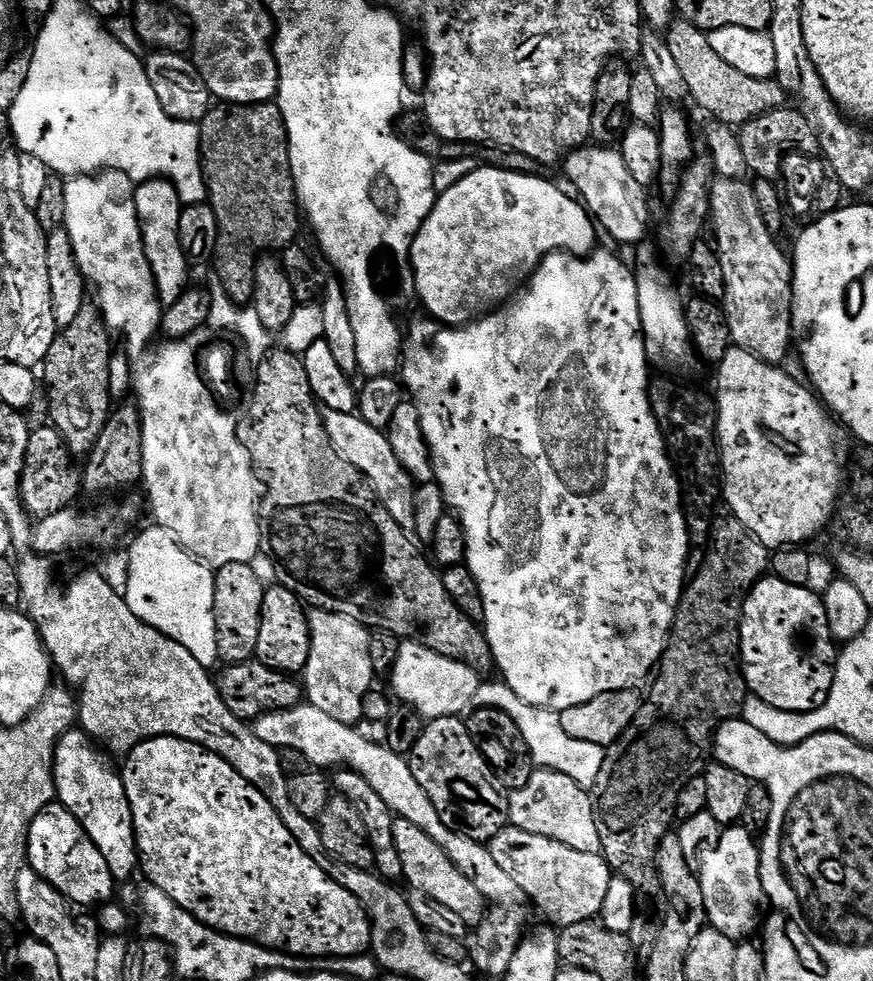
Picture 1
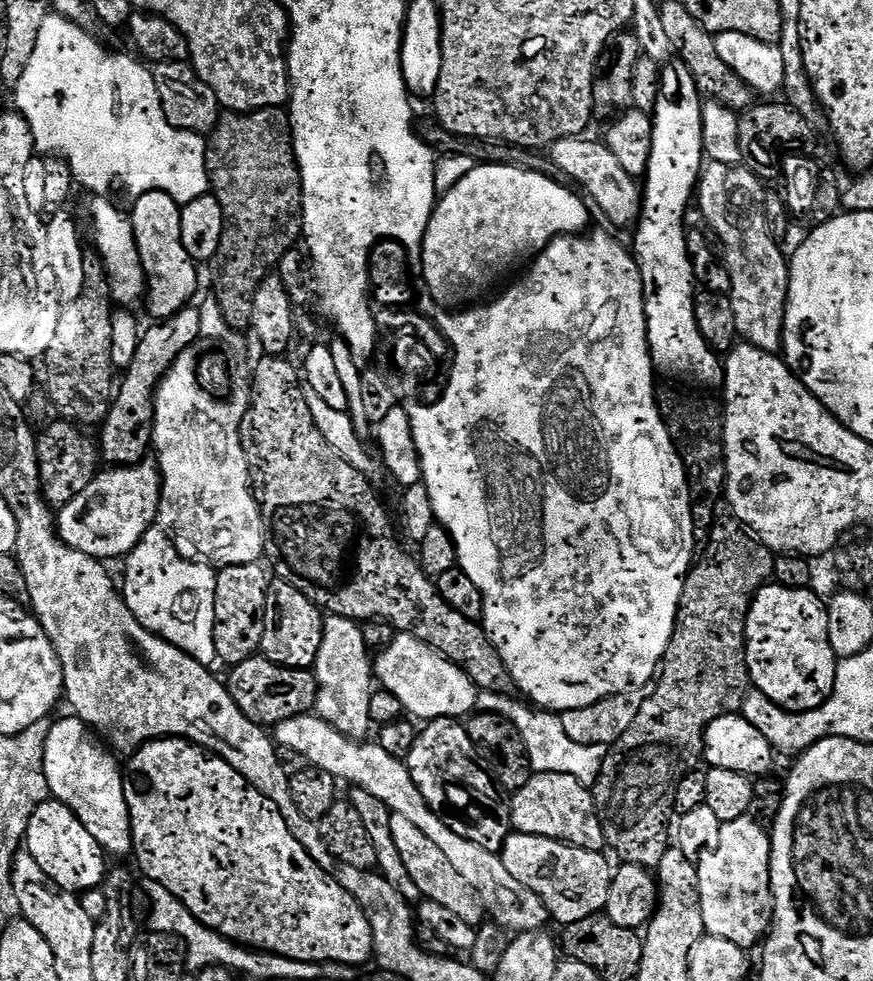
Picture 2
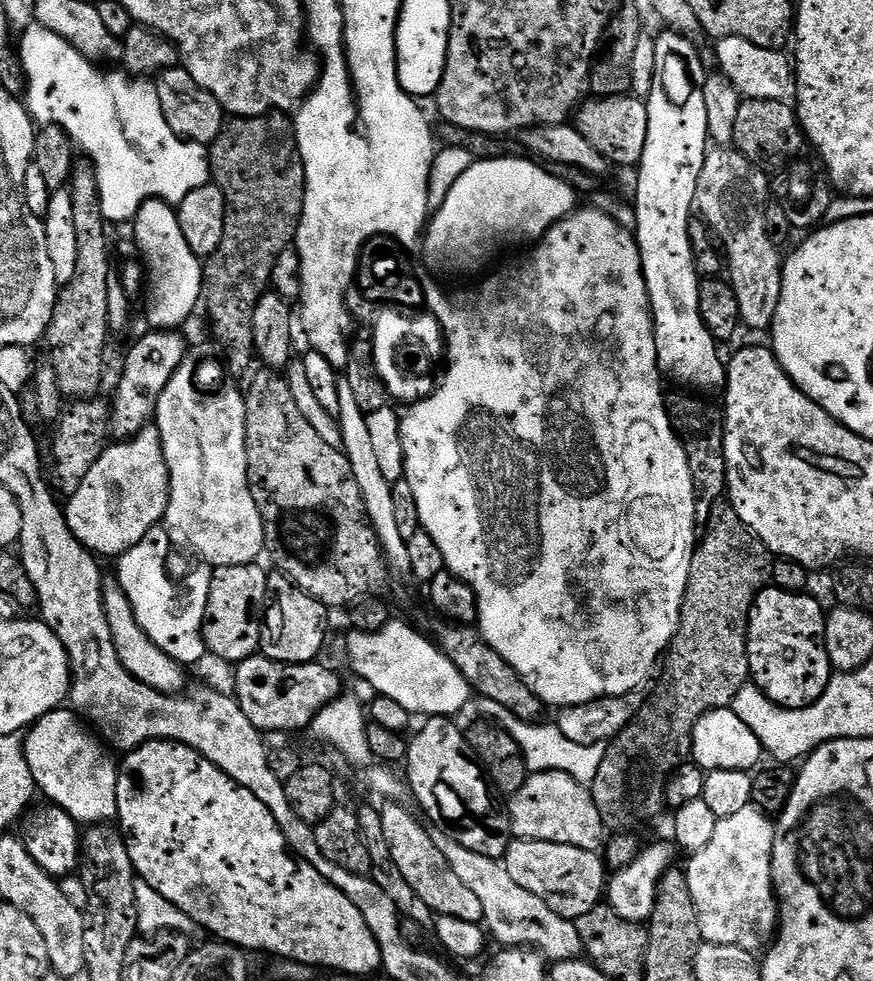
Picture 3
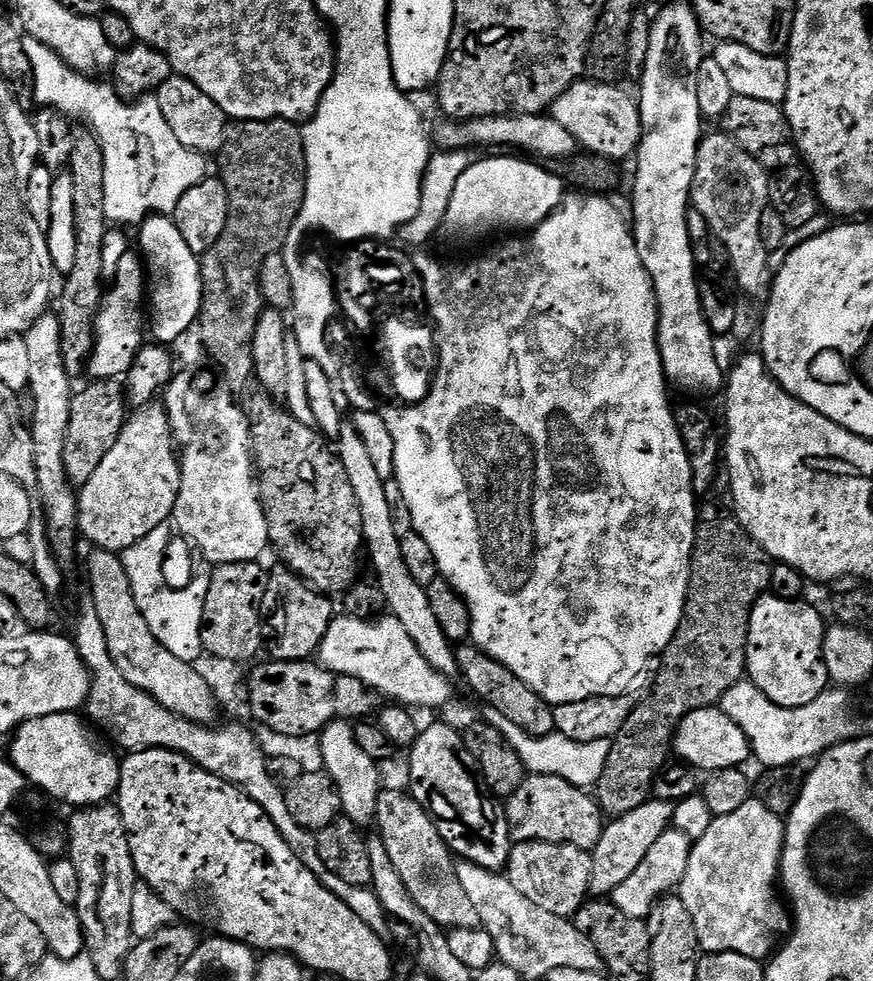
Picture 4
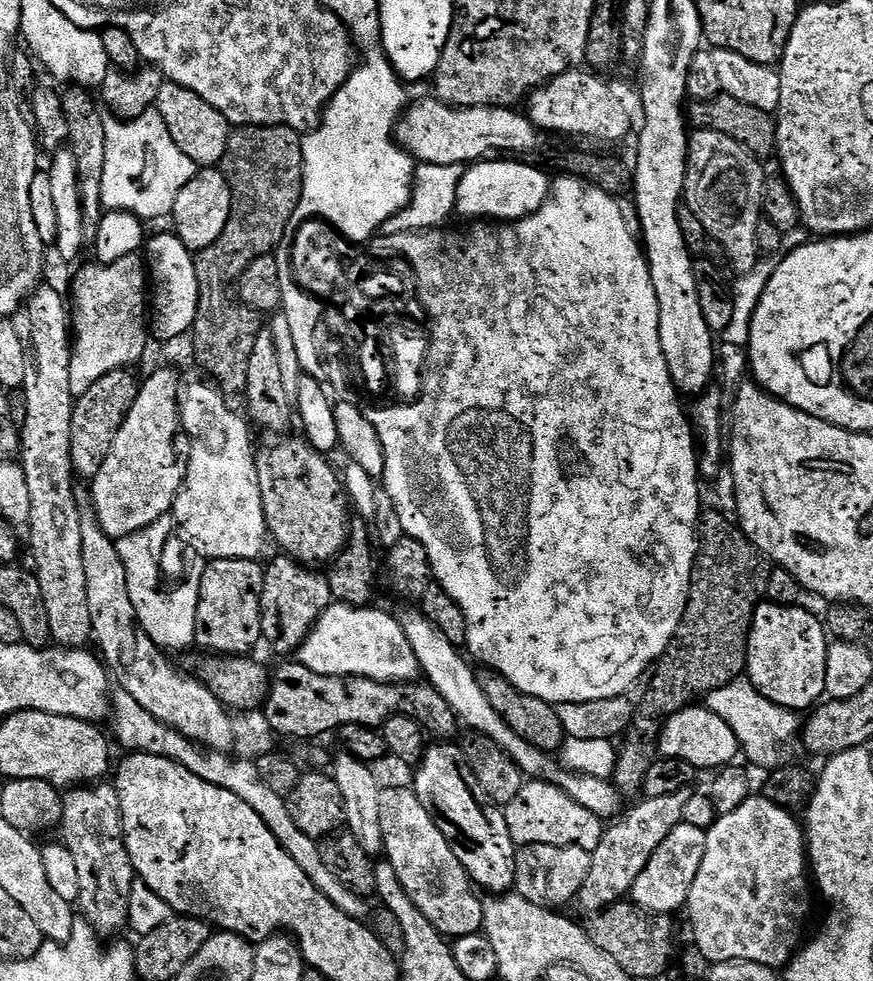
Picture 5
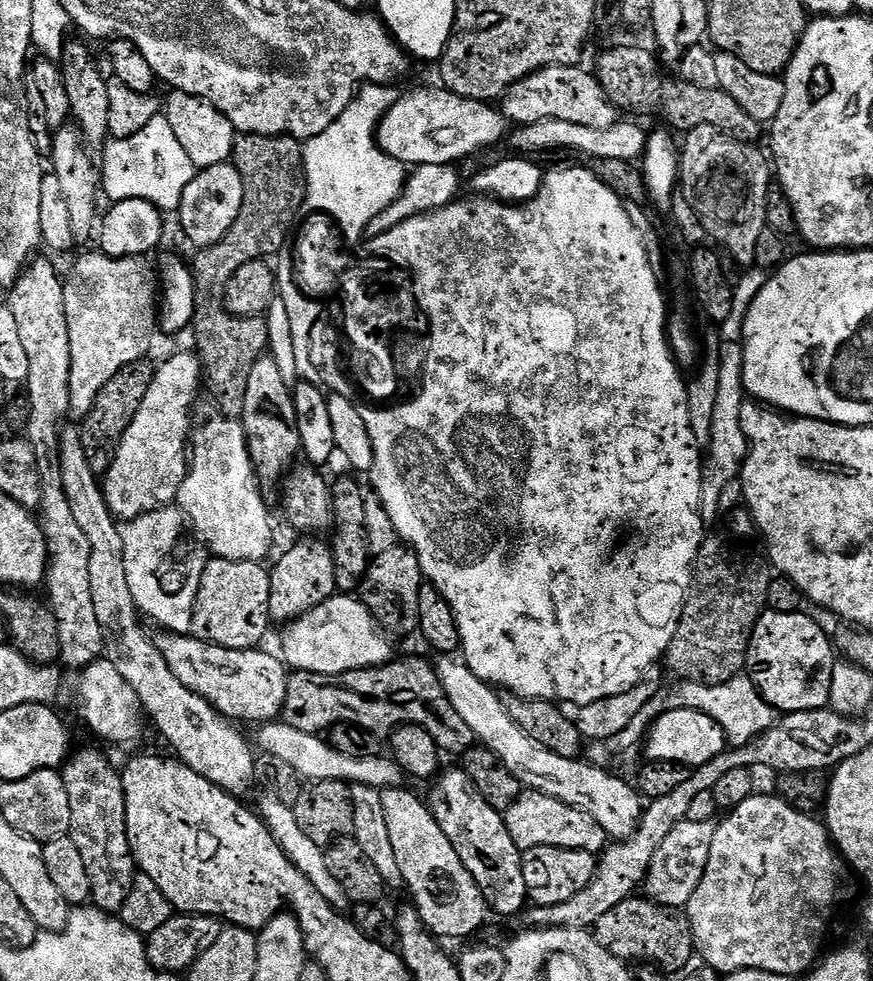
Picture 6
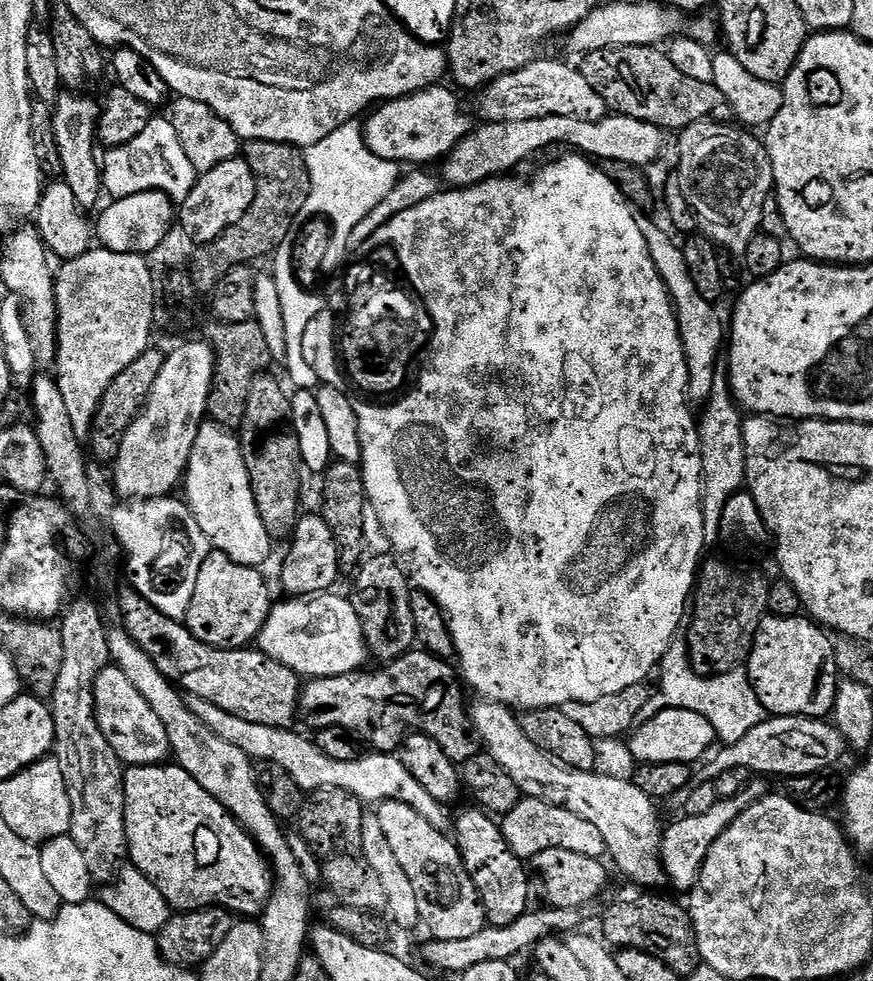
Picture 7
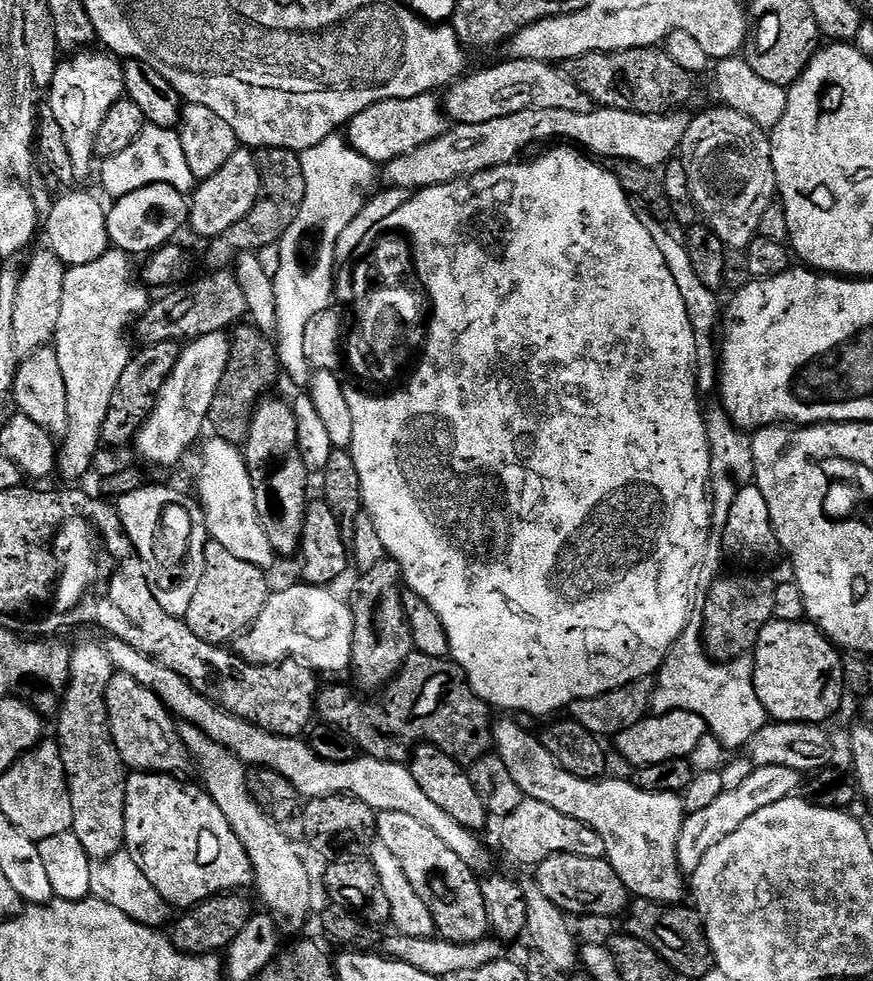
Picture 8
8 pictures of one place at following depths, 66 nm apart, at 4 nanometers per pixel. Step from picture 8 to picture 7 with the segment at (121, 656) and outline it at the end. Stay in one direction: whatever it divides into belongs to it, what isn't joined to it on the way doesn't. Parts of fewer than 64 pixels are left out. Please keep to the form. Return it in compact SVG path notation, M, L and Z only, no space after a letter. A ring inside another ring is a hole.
M232 718L232 719L229 719L227 721L227 723L228 723L228 732L226 731L226 736L227 736L228 740L230 740L232 743L236 744L237 747L243 748L244 751L248 753L249 757L255 758L257 761L259 761L258 759L273 760L273 762L276 763L273 765L279 766L281 769L284 769L284 770L291 769L290 775L291 775L292 779L299 782L301 785L303 785L303 787L305 789L316 787L316 790L328 790L331 788L336 789L336 790L343 790L343 791L355 796L356 799L361 802L367 802L367 800L376 800L375 802L383 802L385 800L397 800L398 802L402 802L403 804L409 804L409 806L411 806L413 808L413 810L415 810L415 812L418 812L418 813L420 813L420 815L427 817L428 820L430 820L432 822L439 821L438 818L440 816L441 805L439 803L437 803L437 801L434 801L430 797L428 797L426 792L424 790L422 790L422 788L420 786L418 786L416 780L413 779L410 772L408 770L406 770L406 766L404 765L404 763L402 761L400 761L395 755L392 755L392 754L368 754L368 755L365 755L363 758L354 761L353 764L335 764L332 760L326 758L325 756L323 756L323 754L321 754L320 752L318 752L316 750L315 743L308 742L308 745L306 745L304 748L303 742L300 741L298 737L291 736L293 734L291 731L284 730L284 731L281 731L279 734L277 734L275 731L272 731L272 730L264 730L259 733L261 736L252 736L248 740L247 734L244 732L240 732L240 728L242 729L241 721L237 720L235 718ZM303 752L304 752L304 768L296 768L300 764L300 755L302 755Z

